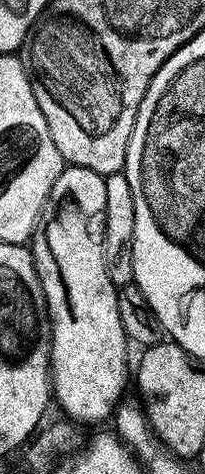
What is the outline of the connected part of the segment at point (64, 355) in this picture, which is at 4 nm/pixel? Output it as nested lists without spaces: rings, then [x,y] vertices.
[[[64,165],[61,176],[57,176],[57,184],[53,184],[53,188],[47,197],[47,202],[43,205],[43,212],[39,216],[39,225],[36,226],[34,234],[32,234],[29,239],[29,249],[35,261],[37,276],[41,280],[41,288],[45,292],[47,315],[51,321],[51,388],[53,391],[53,398],[57,406],[59,402],[60,408],[68,414],[68,416],[66,415],[68,419],[76,418],[76,420],[71,419],[76,423],[103,422],[106,418],[108,421],[108,419],[114,415],[115,407],[119,405],[121,399],[124,397],[123,389],[126,388],[127,382],[129,386],[129,370],[127,374],[127,348],[129,348],[129,341],[126,336],[125,328],[122,327],[121,317],[118,311],[119,291],[113,284],[113,280],[109,280],[109,272],[105,268],[105,260],[103,259],[106,183],[107,180],[104,175],[93,172],[89,168]]]

